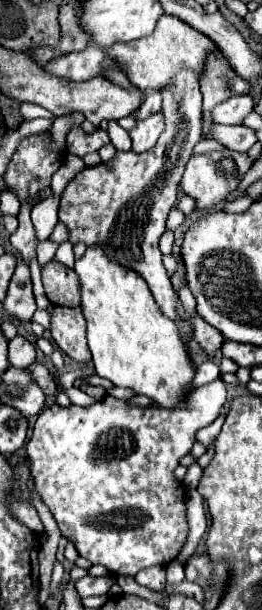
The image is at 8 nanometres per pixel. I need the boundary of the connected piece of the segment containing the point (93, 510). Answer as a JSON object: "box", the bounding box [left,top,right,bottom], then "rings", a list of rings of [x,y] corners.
{"box":[27,378,227,576],"rings":[[[221,378],[199,386],[197,390],[193,390],[193,394],[189,394],[187,398],[187,410],[185,408],[173,408],[173,410],[165,410],[165,408],[141,408],[141,406],[127,406],[123,400],[115,400],[115,398],[105,398],[101,402],[95,402],[89,408],[81,408],[81,406],[69,406],[69,408],[61,408],[57,404],[45,408],[33,428],[33,436],[27,442],[27,460],[31,464],[31,474],[35,480],[35,488],[41,496],[41,500],[49,506],[49,510],[53,512],[61,532],[69,538],[69,542],[75,544],[75,548],[79,550],[79,554],[87,560],[91,560],[93,564],[103,564],[111,574],[129,574],[135,576],[139,570],[155,566],[155,564],[169,564],[171,560],[175,560],[185,544],[185,536],[187,536],[187,516],[185,516],[185,488],[181,486],[181,482],[175,480],[173,470],[179,466],[179,458],[183,458],[185,454],[189,454],[191,446],[195,444],[195,432],[199,428],[209,426],[221,412],[221,408],[227,402],[227,390],[225,390],[225,382]]]}

